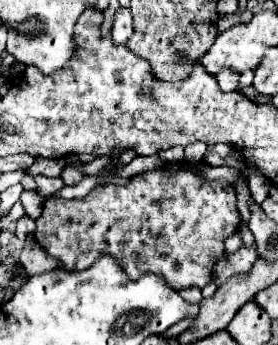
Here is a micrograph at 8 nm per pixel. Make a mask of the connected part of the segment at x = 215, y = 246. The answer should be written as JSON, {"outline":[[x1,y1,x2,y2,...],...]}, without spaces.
{"outline":[[166,162,162,168,156,168,156,170,150,170,150,172,144,172,144,174,138,174,134,178,130,178,126,184,118,186,118,184,100,184,96,186,86,198,82,200,64,200,64,198,58,198,58,196,52,196,52,198,46,198,44,200,44,206,42,206,42,216,36,218,36,234,34,234,34,240,40,244,40,248,46,250,48,256,56,258,60,262,60,266,68,272,78,272,78,270,86,270,90,264,94,264,94,260,98,258,98,252,114,252,114,256,118,256,118,262,122,264,122,268,126,270,126,274,134,280,138,280,138,276,146,274,146,272,154,272,154,274,160,274,160,276,166,276,166,280,170,280,170,286,172,288,190,288,190,286,198,286,198,288,204,288,210,280,212,280,212,268,214,264,218,262,220,256,224,256,224,240,228,236,232,236,238,226,242,224,240,220,240,214,238,214,238,208,236,208,236,192,234,192,234,186,226,184,226,182,216,182,216,180,204,180,198,172,192,170,194,166,186,164,186,162]]}

